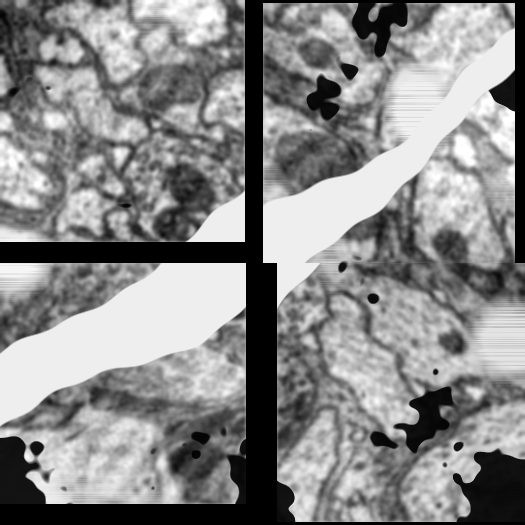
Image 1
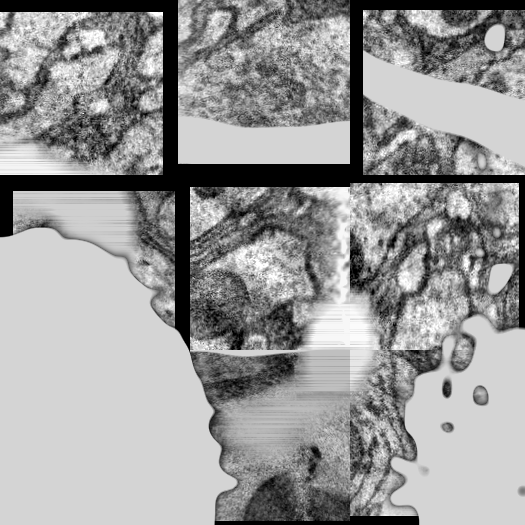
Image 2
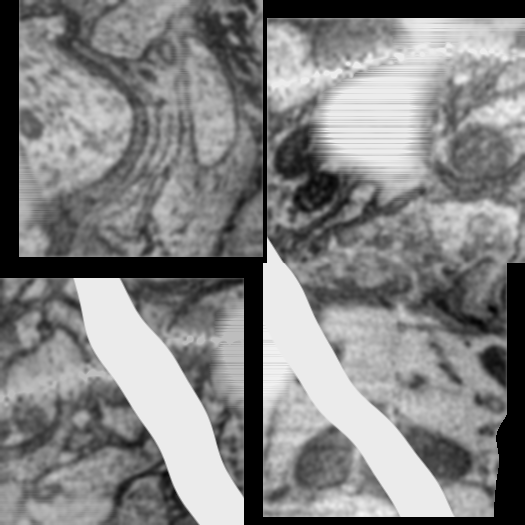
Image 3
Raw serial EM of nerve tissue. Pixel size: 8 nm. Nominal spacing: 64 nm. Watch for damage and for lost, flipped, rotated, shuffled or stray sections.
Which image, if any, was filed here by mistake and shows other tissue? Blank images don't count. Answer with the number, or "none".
none

